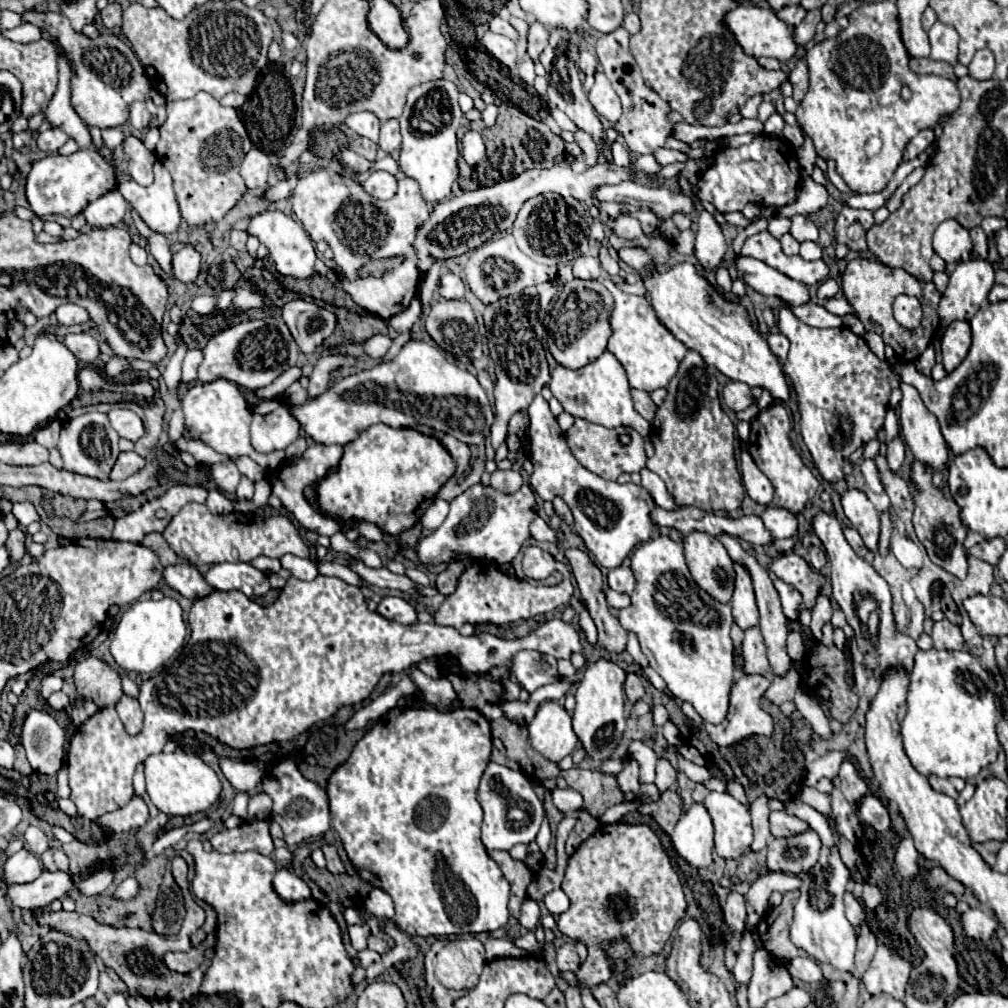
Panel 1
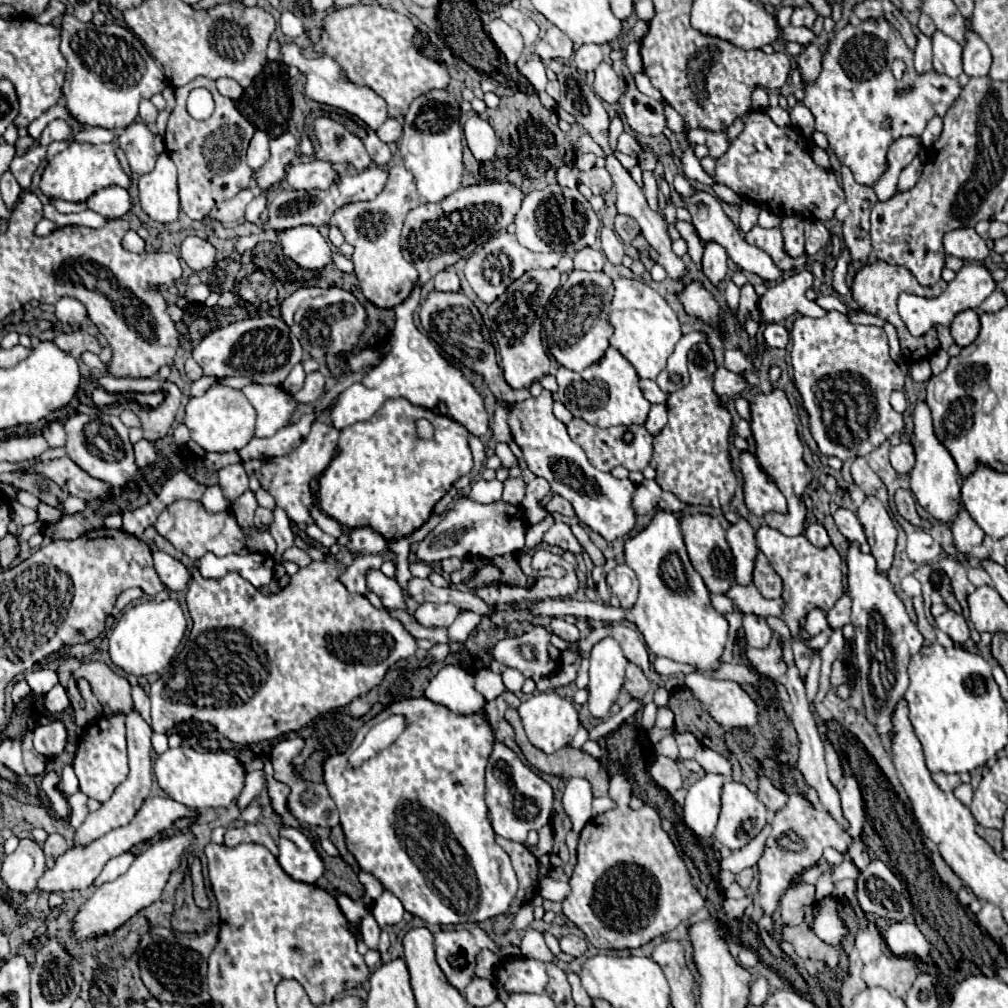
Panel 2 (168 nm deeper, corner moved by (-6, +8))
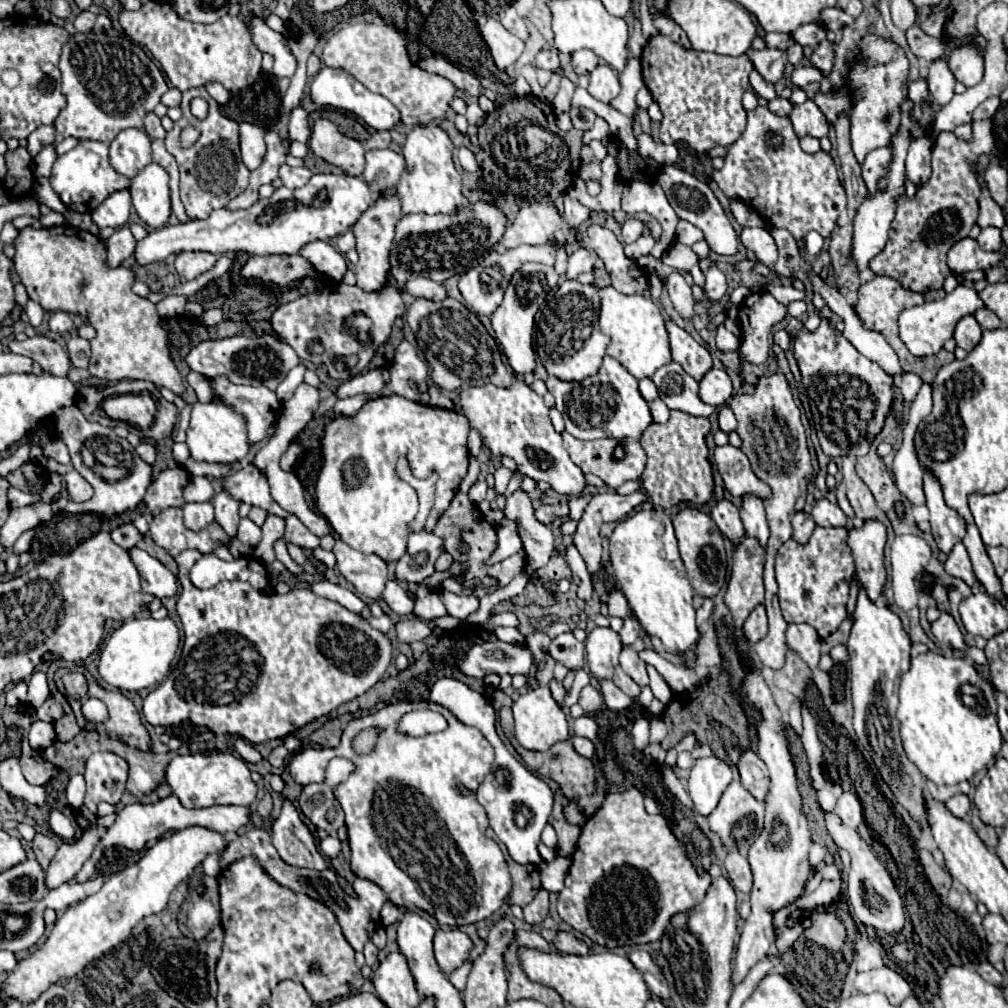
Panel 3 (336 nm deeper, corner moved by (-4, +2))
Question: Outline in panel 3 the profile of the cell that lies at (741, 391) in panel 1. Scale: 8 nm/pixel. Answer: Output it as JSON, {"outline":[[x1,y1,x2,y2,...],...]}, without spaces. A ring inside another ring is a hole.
{"outline":[[711,369,699,383,699,397,715,407,725,405,733,395,731,379,723,369]]}

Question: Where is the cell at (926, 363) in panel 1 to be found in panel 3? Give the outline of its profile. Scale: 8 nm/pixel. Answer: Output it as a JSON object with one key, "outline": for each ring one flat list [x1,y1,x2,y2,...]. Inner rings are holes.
{"outline":[[905,373,903,375,903,383,901,383,901,393,905,401,913,401,917,391,921,389,921,377,917,373]]}

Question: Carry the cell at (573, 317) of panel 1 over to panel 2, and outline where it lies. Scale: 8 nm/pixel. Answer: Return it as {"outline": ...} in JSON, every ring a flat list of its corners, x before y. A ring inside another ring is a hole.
{"outline":[[571,271,567,281,557,289,553,303,559,307,563,315,555,317,555,331,551,341,551,355,559,361,559,365,571,369,571,371,583,371,585,367,597,363,607,347,609,337,613,335,613,327,609,325,607,313,613,297,613,281,603,271]]}

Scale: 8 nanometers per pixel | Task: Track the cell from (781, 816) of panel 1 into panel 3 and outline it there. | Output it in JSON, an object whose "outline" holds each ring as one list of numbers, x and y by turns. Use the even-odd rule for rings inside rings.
{"outline":[[745,751,741,755,741,761,737,765,739,775,741,775,741,783,743,787,759,801,765,803,765,797,769,793,769,773,767,773,767,765,763,765,763,761,753,753,753,751]]}

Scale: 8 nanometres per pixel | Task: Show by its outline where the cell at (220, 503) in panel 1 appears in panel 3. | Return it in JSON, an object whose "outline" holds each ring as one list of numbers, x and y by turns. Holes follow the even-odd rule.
{"outline":[[209,501,205,503,187,503,183,507,185,525,189,529,203,529,213,521,213,505]]}

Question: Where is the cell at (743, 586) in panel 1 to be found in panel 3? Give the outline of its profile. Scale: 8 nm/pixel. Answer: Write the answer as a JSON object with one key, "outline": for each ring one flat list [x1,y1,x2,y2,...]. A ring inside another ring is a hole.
{"outline":[[719,501,711,509,711,517,717,523,717,527,721,529,721,533,731,543,739,545,745,539,745,529,743,529,743,521,739,517,739,509,731,501]]}

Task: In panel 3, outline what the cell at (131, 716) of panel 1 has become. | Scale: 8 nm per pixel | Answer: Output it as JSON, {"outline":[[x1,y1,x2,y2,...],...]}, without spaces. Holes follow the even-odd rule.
{"outline":[[95,823,93,827,85,829,81,837,61,843,57,855,53,857,53,861,47,869,47,877,45,877,47,889,55,889,67,881,71,881,71,877,75,877,75,873,79,873,79,869,83,867,87,857,91,857,93,847,99,843,99,839,105,833,107,833,107,829,99,823]]}

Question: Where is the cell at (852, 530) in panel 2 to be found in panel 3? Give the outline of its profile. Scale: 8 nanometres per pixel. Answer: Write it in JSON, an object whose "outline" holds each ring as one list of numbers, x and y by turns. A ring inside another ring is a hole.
{"outline":[[821,499,813,507,813,519,821,527,847,527,847,517,839,509,837,503,831,503,829,499]]}

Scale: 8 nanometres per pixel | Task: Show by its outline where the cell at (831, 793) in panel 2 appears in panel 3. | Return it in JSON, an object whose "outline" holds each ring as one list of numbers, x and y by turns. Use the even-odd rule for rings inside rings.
{"outline":[[833,811,825,813,825,825,837,847,847,849,851,855,851,869,847,873,847,895,849,903,853,907,853,917,857,917,861,923,871,925,875,929,887,931,887,933,899,933,905,925,905,901,899,895,891,875,883,867,883,863,877,859,875,851,859,837,855,829,849,829]]}

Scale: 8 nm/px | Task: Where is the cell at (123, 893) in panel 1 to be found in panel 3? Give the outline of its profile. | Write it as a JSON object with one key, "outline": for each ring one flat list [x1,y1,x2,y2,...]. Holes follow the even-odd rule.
{"outline":[[187,827,171,833,169,837,157,839,137,863,113,873,95,895,65,911,65,915,55,923,47,941,29,953,29,957,21,959,9,973,1,987,3,995,17,997,23,1005,27,1005,35,1001,35,997,39,997,39,993,43,993,43,989,49,985,77,975,91,959,101,957,125,941,143,917,163,911,169,901,169,893,185,877,189,877,209,853,221,853,225,845,227,839,223,835,205,827]]}

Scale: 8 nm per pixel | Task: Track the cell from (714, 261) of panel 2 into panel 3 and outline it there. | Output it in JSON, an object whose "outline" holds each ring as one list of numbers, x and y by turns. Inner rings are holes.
{"outline":[[711,265,705,273,707,281,705,281,705,293,707,293,707,299,709,301,719,301,725,297,727,293,727,279,725,279,725,273,721,269,717,269,715,265]]}

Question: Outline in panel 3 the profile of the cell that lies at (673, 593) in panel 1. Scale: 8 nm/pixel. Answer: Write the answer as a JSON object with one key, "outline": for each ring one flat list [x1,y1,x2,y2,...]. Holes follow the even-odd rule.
{"outline":[[641,509,615,527,609,549,615,577,623,585,625,597,641,621,643,631,659,639,669,653,693,651,701,639,701,631,695,625,693,587,679,557,671,519,663,511]]}

